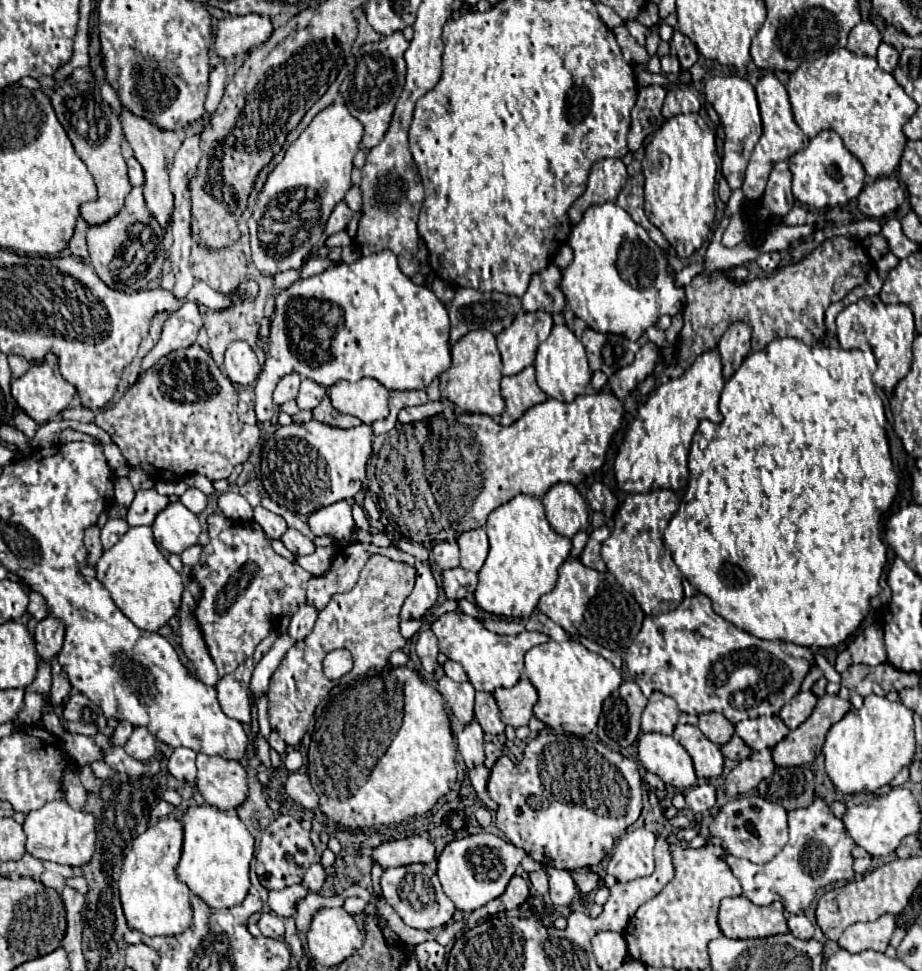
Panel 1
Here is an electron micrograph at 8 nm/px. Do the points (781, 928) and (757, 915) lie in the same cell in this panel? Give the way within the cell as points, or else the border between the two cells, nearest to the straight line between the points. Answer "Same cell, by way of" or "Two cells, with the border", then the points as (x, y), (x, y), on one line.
Same cell, by way of (766, 925)

